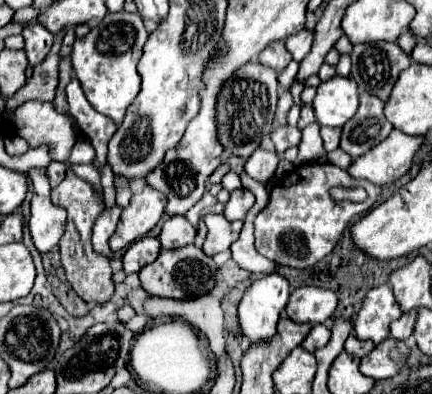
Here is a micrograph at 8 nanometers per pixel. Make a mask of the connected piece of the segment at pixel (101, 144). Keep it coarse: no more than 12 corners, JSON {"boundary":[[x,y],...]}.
{"boundary":[[77,78],[67,84],[71,114],[97,152],[107,162],[107,142],[117,126],[87,102]]}

